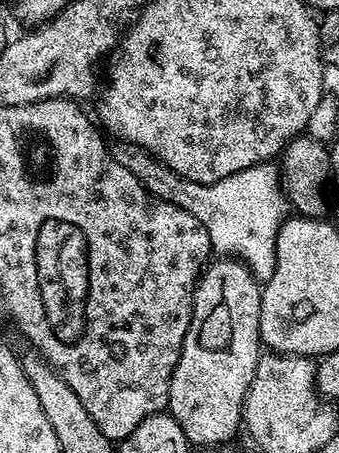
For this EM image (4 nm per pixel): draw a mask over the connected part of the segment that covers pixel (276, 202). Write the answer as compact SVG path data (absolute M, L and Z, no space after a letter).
M118 144L112 153L120 164L130 167L132 176L141 180L154 198L176 204L184 212L192 212L208 232L210 245L219 255L242 262L264 284L276 268L276 236L288 214L288 203L282 188L279 167L273 161L232 172L224 180L193 182L169 170L147 150L129 144Z

